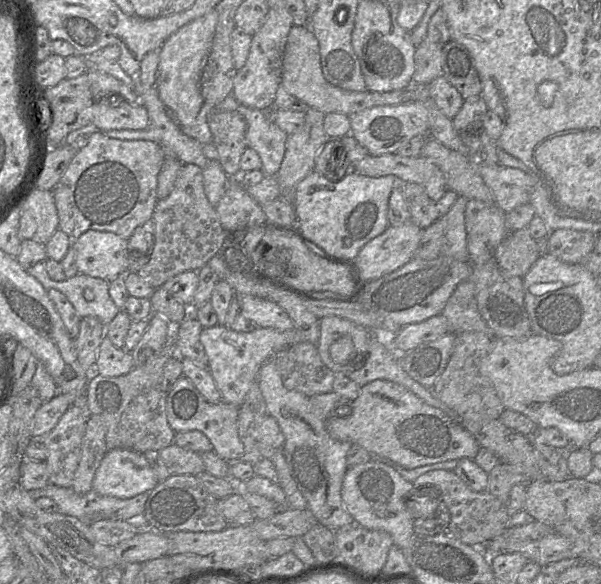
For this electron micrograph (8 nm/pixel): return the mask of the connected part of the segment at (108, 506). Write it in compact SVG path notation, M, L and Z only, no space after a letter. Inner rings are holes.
M49 484L42 489L28 491L33 499L51 498L59 507L59 512L73 516L90 525L103 519L129 520L144 513L149 493L144 492L132 498L120 499L101 495L93 490L85 494L76 493L72 487Z

